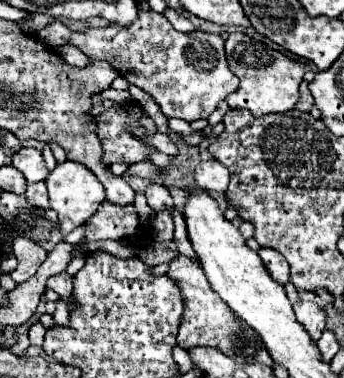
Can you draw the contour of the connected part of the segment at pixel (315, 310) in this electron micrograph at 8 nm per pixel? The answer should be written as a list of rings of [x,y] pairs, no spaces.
[[[298,300],[298,302],[294,302],[292,308],[296,312],[296,320],[310,332],[314,342],[318,342],[322,330],[326,328],[324,306],[316,304],[316,302],[308,302],[308,300]]]

